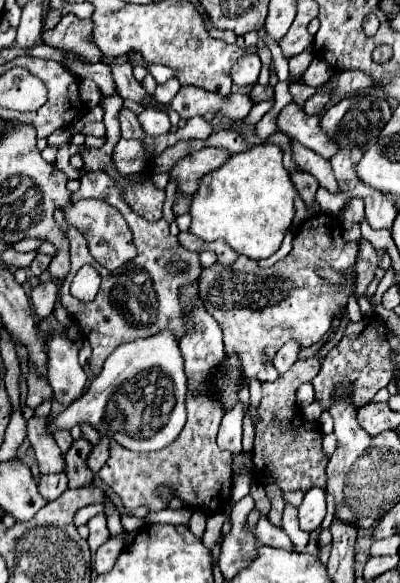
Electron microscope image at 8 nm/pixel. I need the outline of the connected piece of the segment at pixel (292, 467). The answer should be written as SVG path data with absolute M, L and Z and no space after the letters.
M317 358L297 360L285 374L275 382L263 382L263 400L259 406L259 422L255 426L255 448L253 448L253 478L259 486L275 484L281 492L307 492L313 486L325 488L327 456L321 450L321 432L313 430L311 422L299 414L295 392L297 388L317 376Z

